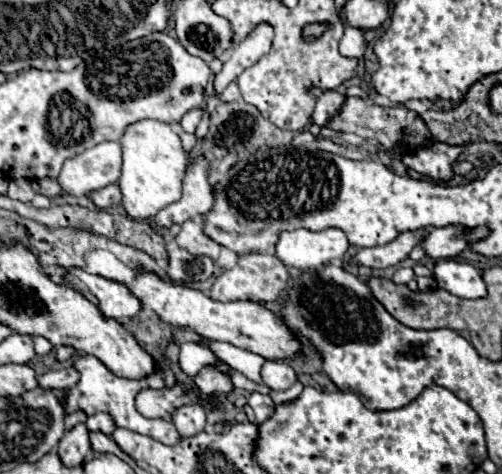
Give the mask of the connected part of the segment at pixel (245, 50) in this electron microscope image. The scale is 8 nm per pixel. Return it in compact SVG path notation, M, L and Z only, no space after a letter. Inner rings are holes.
M260 24L242 44L238 44L238 48L232 50L230 60L214 76L214 82L210 86L210 94L220 96L222 90L242 74L242 70L252 66L258 58L262 58L262 54L266 54L270 50L272 38L274 38L272 28L268 24Z

